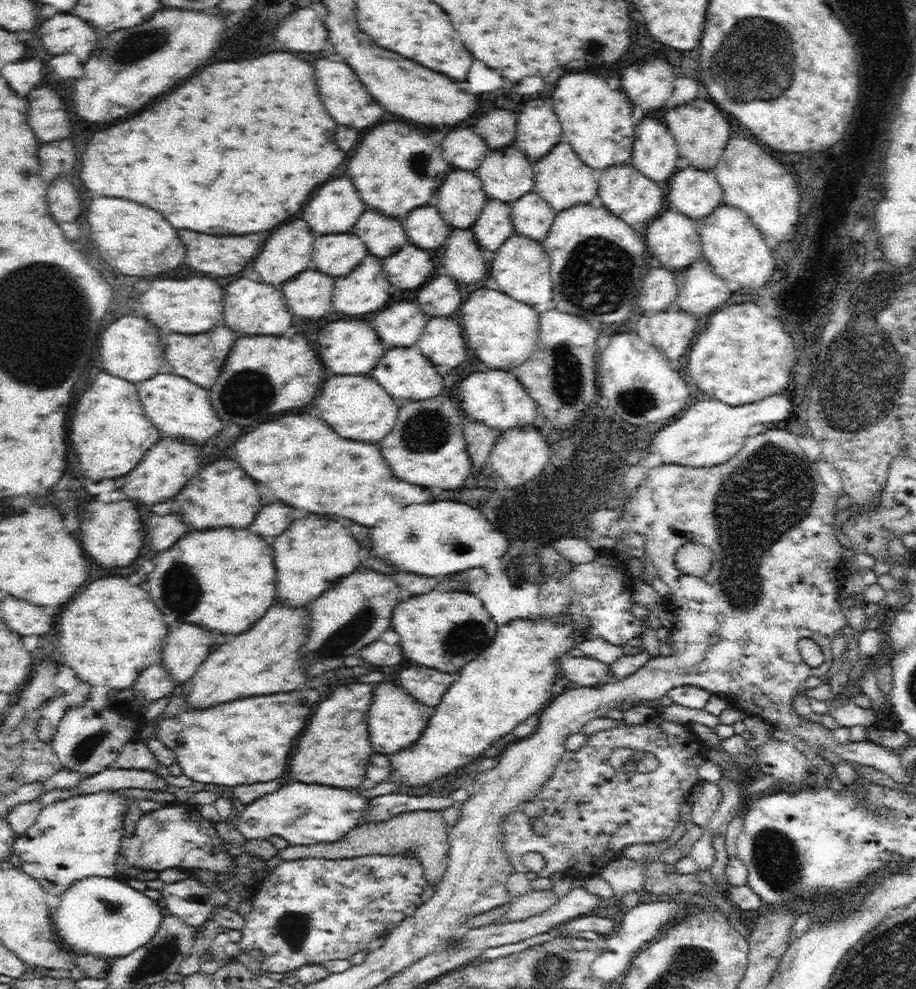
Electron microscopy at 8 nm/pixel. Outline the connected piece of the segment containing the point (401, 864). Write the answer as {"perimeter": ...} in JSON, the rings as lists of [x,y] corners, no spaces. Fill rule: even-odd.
{"perimeter":[[[388,852],[388,854],[366,854],[353,856],[350,858],[335,858],[328,860],[327,858],[303,858],[300,860],[292,860],[290,862],[280,861],[279,864],[270,869],[266,876],[261,878],[262,884],[258,888],[258,892],[252,894],[249,899],[252,903],[252,911],[245,918],[245,927],[241,930],[242,938],[239,940],[241,950],[247,952],[257,952],[259,957],[255,958],[255,966],[266,972],[287,972],[292,971],[304,963],[325,963],[329,960],[337,958],[348,959],[354,953],[364,953],[364,949],[368,946],[368,942],[372,942],[375,938],[385,938],[394,928],[398,928],[400,924],[411,918],[414,912],[424,904],[424,888],[430,883],[422,865],[422,859],[418,855],[407,856],[403,852]]]}

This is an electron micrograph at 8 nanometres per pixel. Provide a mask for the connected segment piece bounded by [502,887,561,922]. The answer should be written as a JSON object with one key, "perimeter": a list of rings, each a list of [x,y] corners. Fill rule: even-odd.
{"perimeter":[[[553,887],[540,890],[532,889],[528,894],[524,894],[522,898],[512,903],[512,909],[508,912],[507,918],[502,920],[516,922],[542,915],[556,907],[560,900],[558,891]]]}

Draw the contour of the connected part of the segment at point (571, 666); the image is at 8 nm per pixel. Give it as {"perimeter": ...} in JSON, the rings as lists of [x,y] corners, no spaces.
{"perimeter":[[[564,654],[556,661],[556,666],[571,682],[576,682],[580,687],[591,687],[601,681],[611,683],[613,678],[609,676],[608,664],[588,656],[572,656]]]}

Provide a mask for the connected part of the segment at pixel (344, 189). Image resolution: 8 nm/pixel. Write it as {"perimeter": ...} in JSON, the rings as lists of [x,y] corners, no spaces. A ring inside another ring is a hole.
{"perimeter":[[[332,176],[316,188],[304,204],[302,216],[310,222],[316,234],[350,231],[362,210],[366,208],[358,194],[352,176]]]}

